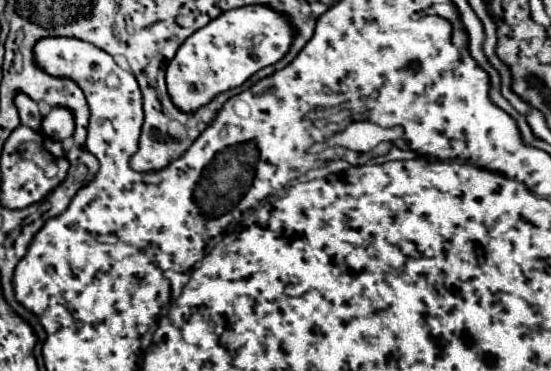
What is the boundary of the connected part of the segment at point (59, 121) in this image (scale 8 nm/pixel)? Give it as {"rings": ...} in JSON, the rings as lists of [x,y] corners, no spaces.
{"rings":[[[54,106],[44,118],[42,130],[56,140],[68,138],[68,134],[74,134],[74,112],[64,106]]]}

